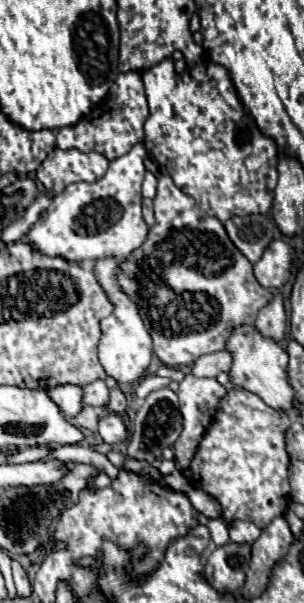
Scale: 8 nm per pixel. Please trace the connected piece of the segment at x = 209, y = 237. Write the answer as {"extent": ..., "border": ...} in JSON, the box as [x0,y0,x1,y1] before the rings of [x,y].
{"extent":[116,175,272,367],"border":[[[170,175],[158,179],[154,215],[156,223],[150,227],[144,245],[118,265],[116,277],[120,289],[138,305],[158,359],[170,367],[190,367],[200,355],[222,351],[232,327],[254,323],[258,309],[272,299],[272,293],[258,285],[252,275],[252,263],[238,253],[228,239],[224,225],[216,217],[204,215],[198,203],[174,185]]]}

